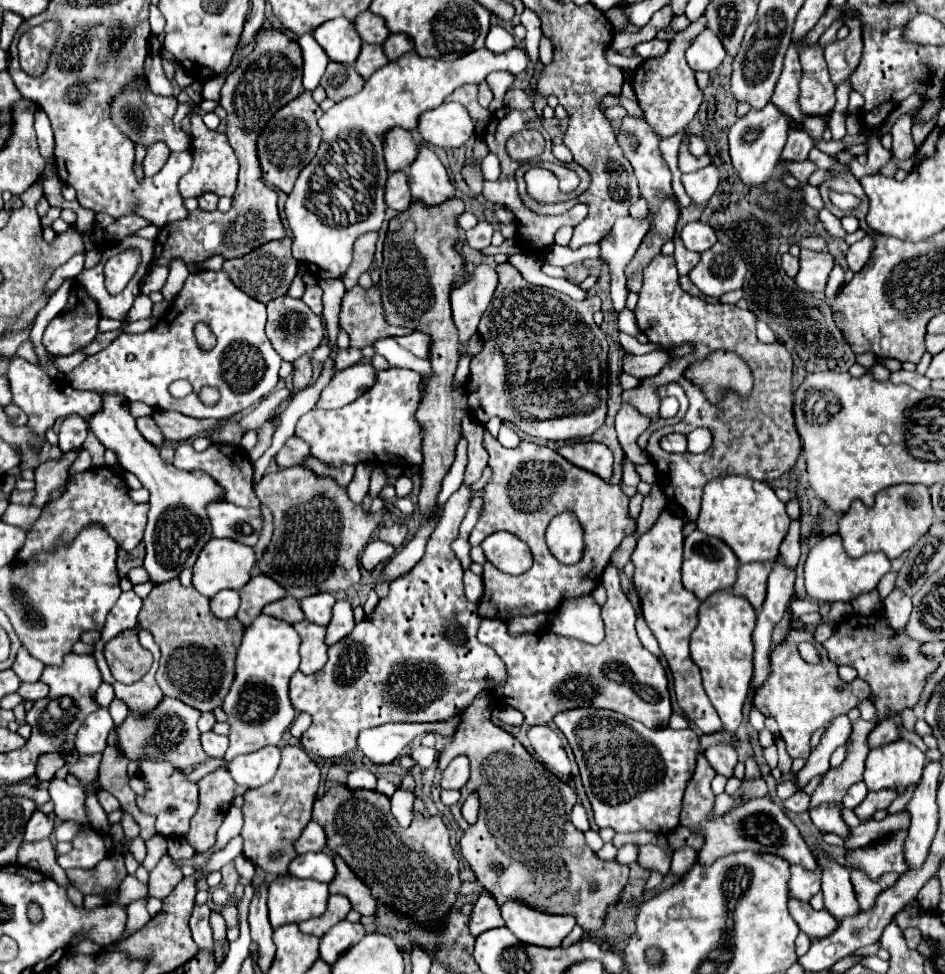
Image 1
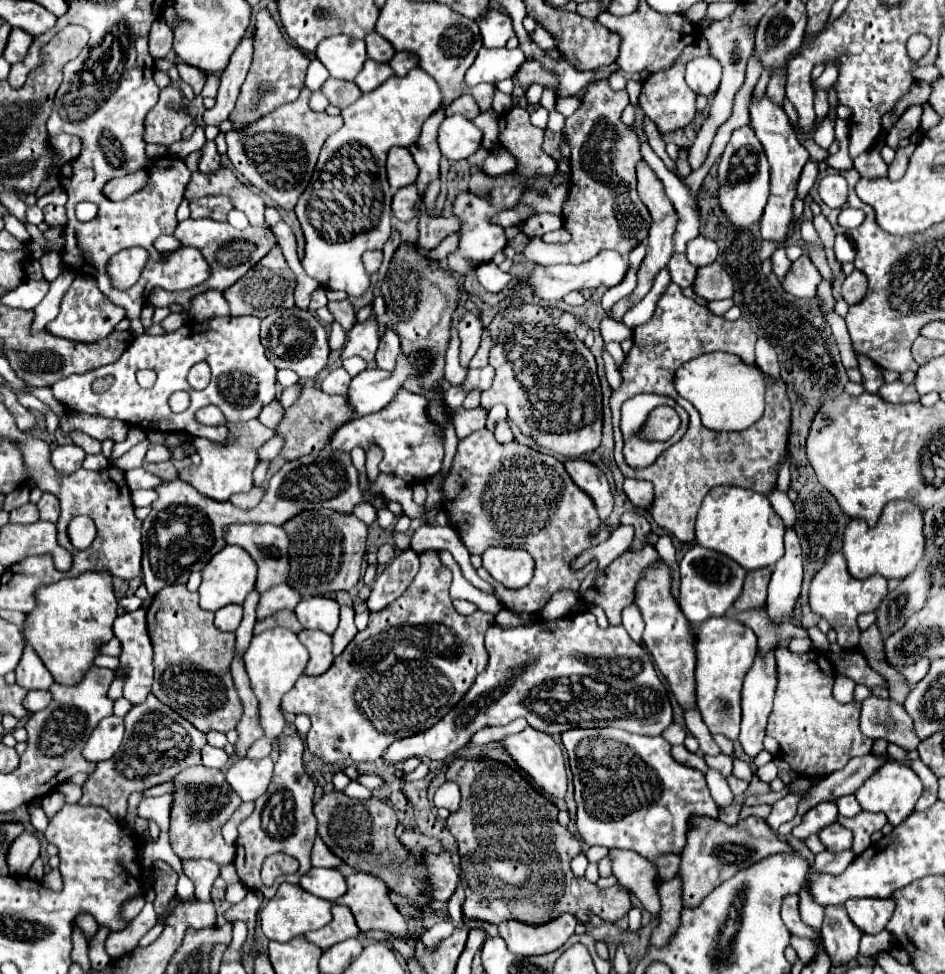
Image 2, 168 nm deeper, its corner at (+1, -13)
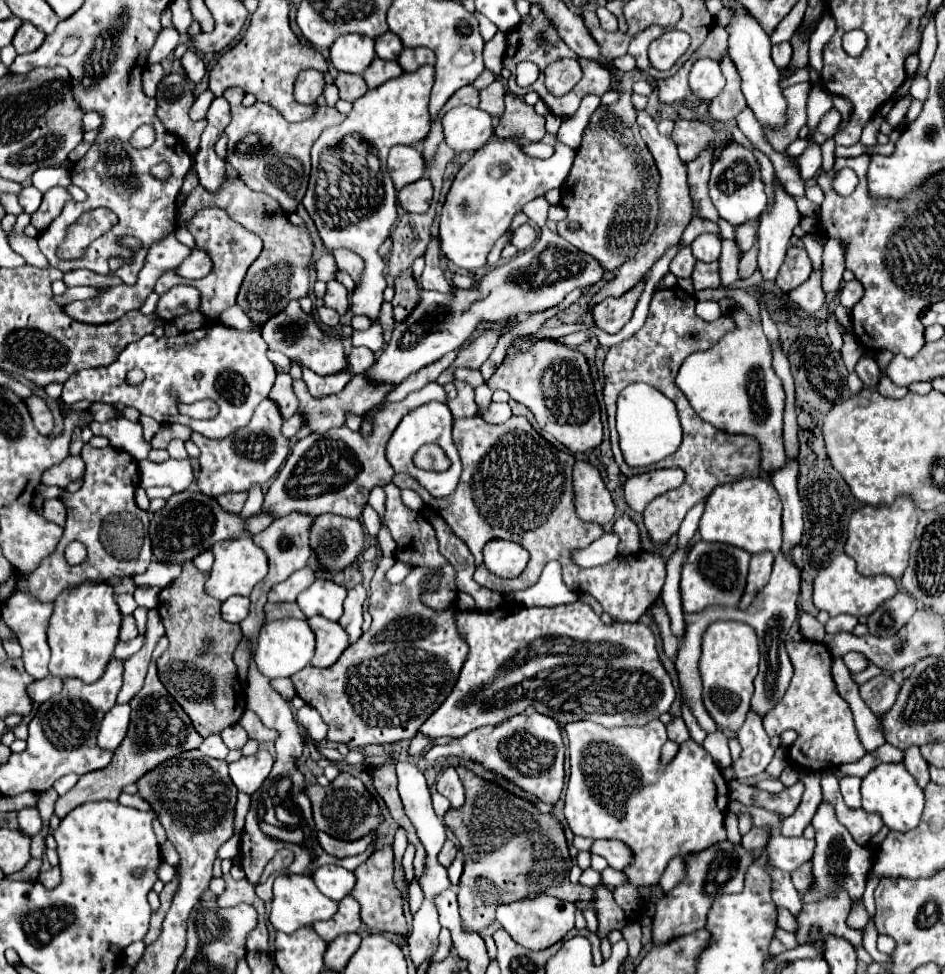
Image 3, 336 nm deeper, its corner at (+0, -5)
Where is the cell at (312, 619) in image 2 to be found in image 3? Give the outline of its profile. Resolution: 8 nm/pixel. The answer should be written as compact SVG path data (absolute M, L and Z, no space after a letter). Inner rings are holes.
M316 579L302 595L298 595L298 605L306 617L322 615L330 621L342 617L342 603L346 599L346 589L328 579Z

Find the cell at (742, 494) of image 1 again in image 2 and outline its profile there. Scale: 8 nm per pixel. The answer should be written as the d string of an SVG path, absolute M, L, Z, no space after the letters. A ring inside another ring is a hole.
M723 485L713 487L705 495L701 509L697 513L695 535L701 547L731 557L747 571L771 567L783 557L785 525L781 517L773 511L769 499L751 489L723 487Z

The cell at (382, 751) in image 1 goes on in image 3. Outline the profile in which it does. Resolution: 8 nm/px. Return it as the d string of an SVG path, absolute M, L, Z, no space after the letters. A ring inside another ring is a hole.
M574 601L574 603L568 603L568 605L558 605L558 607L500 607L496 611L476 611L476 609L456 609L454 611L454 621L458 625L458 631L462 635L462 639L466 641L470 653L462 665L462 671L458 675L458 681L450 693L450 697L446 697L446 701L442 703L442 707L438 707L432 717L422 725L420 733L424 735L430 735L430 737L462 737L466 733L470 733L472 729L478 729L478 727L484 727L484 725L498 725L500 721L508 719L508 717L514 717L514 713L524 713L528 707L534 707L538 713L544 713L544 715L550 715L554 717L558 723L566 725L566 723L572 723L572 721L582 721L582 719L588 719L588 721L594 721L594 723L600 723L604 727L626 727L626 725L644 725L646 721L652 721L656 719L658 715L666 713L674 701L674 687L672 687L672 681L658 657L658 651L656 651L656 637L650 629L650 625L646 623L614 623L614 625L604 625L600 621L600 617L582 601Z

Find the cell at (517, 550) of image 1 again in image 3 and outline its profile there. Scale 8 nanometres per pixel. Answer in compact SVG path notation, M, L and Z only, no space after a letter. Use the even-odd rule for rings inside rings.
M494 539L484 547L484 567L504 579L518 577L528 563L528 551L512 541Z

